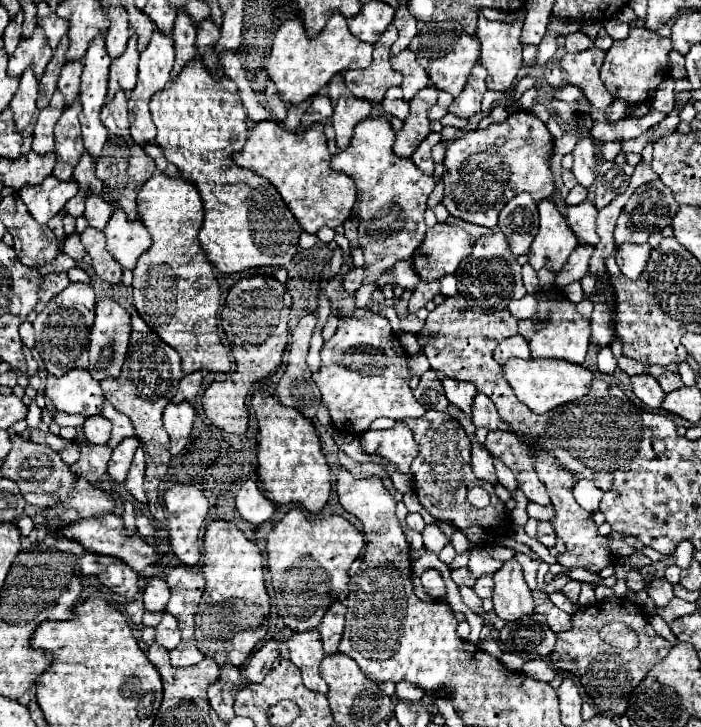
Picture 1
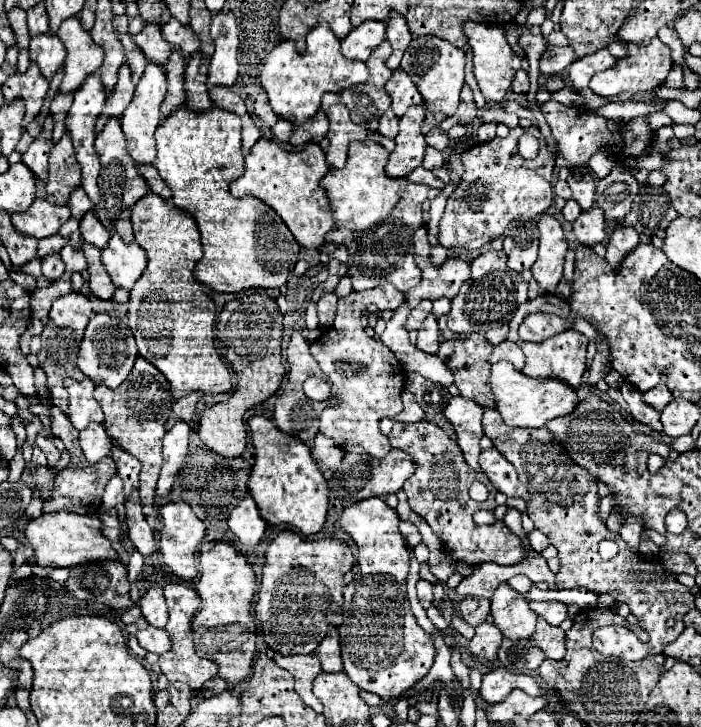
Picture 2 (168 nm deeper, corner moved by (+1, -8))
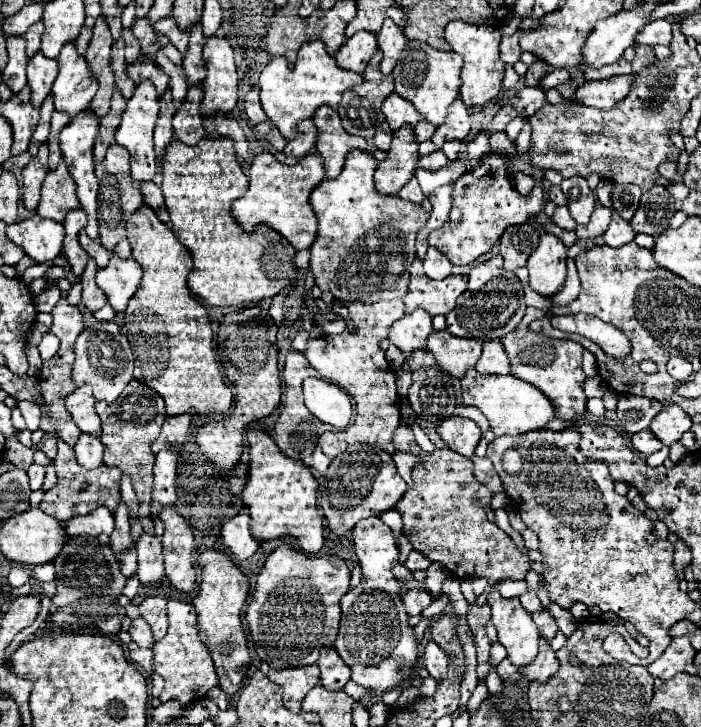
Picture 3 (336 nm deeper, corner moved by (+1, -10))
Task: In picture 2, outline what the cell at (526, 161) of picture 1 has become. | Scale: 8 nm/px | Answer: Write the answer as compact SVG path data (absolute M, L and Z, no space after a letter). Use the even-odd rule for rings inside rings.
M515 127L505 139L491 139L477 143L461 153L465 173L459 187L447 199L445 213L439 223L439 243L455 253L475 251L503 235L503 229L513 219L533 219L545 213L553 203L553 157L547 151L545 139L537 131L541 143L539 155L533 161L525 161L517 151L517 139L531 129Z

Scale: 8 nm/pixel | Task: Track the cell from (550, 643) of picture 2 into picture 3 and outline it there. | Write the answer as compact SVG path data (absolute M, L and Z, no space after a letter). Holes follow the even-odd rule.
M541 639L537 659L529 667L525 667L521 671L521 675L523 675L523 681L527 681L527 683L547 683L557 673L557 669L559 669L557 657L555 657L551 645L545 639Z

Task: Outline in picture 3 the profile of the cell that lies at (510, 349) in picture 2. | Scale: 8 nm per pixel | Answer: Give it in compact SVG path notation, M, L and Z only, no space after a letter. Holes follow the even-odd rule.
M501 341L483 343L483 353L475 369L479 371L479 375L507 375L509 373L509 361L505 359L505 349L501 347Z

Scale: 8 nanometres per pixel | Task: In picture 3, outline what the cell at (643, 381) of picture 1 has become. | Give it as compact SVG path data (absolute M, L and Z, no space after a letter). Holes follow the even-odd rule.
M649 429L639 431L637 435L631 435L631 445L633 445L635 451L639 451L643 455L651 455L651 453L655 453L655 451L659 451L663 447L661 441L657 441L655 435L651 435Z

